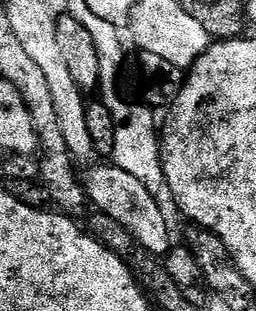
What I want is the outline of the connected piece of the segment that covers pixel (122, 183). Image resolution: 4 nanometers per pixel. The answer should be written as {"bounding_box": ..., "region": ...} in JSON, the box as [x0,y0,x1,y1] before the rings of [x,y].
{"bounding_box":[82,163,170,255],"region":[[[100,163],[97,169],[88,173],[88,178],[83,178],[82,184],[87,200],[97,206],[99,212],[112,217],[116,225],[124,225],[130,231],[132,238],[142,248],[157,255],[167,254],[170,246],[167,241],[166,222],[162,219],[161,208],[154,201],[149,191],[134,179],[133,175],[119,169],[113,163]]]}

